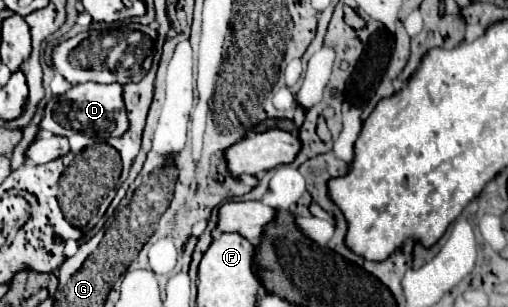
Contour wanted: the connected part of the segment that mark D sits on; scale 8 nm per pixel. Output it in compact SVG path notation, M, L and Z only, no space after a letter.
M119 83L73 85L59 99L51 99L45 105L45 113L39 121L39 129L51 131L53 135L61 135L61 137L71 137L75 133L83 133L87 137L99 137L99 139L121 137L129 129L125 105L123 105L123 99L121 99L121 85Z

